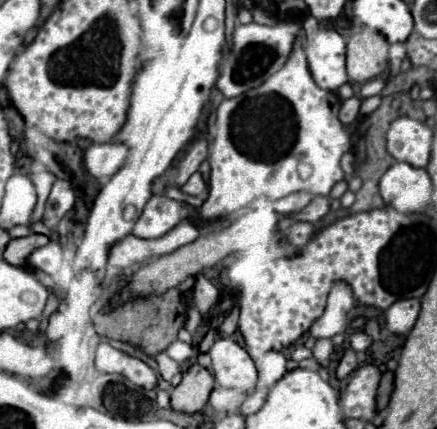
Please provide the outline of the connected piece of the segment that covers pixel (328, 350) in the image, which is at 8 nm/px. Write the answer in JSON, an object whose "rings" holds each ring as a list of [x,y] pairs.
{"rings":[[[317,340],[317,342],[315,342],[315,346],[313,346],[313,356],[315,356],[315,360],[317,360],[323,368],[329,368],[333,348],[335,348],[335,344],[333,344],[331,340]]]}

